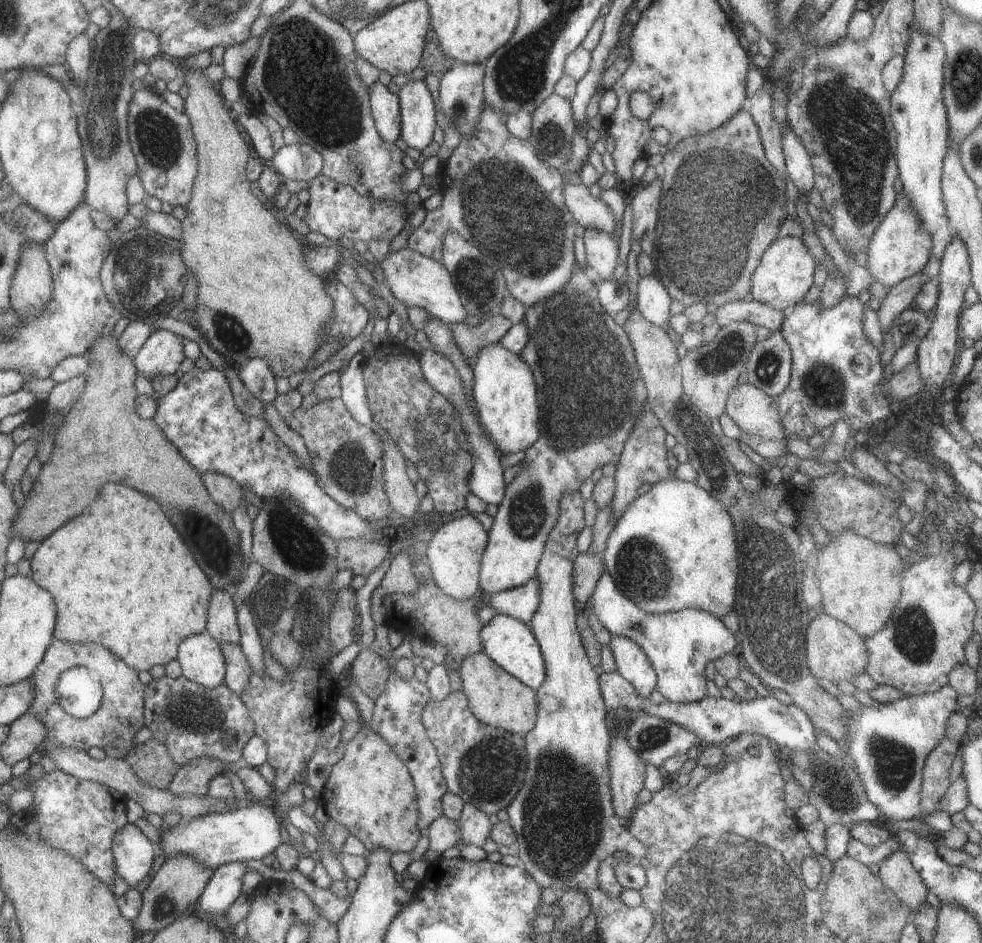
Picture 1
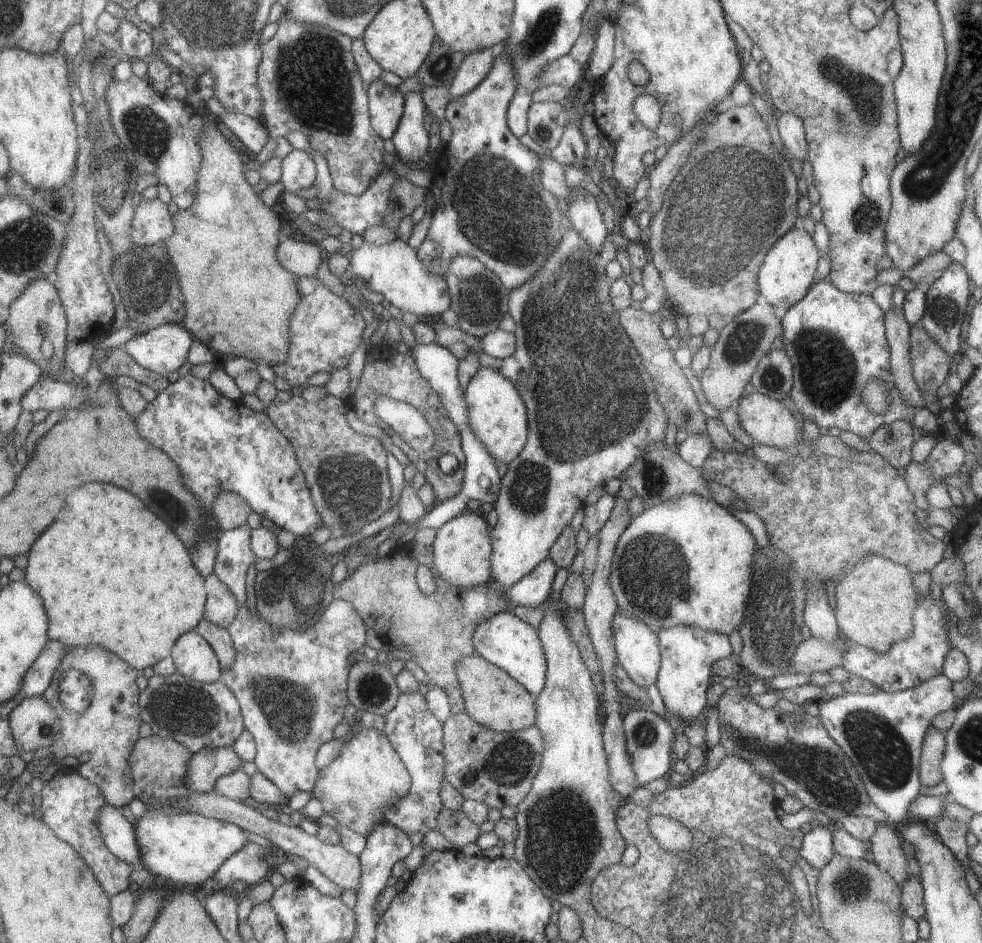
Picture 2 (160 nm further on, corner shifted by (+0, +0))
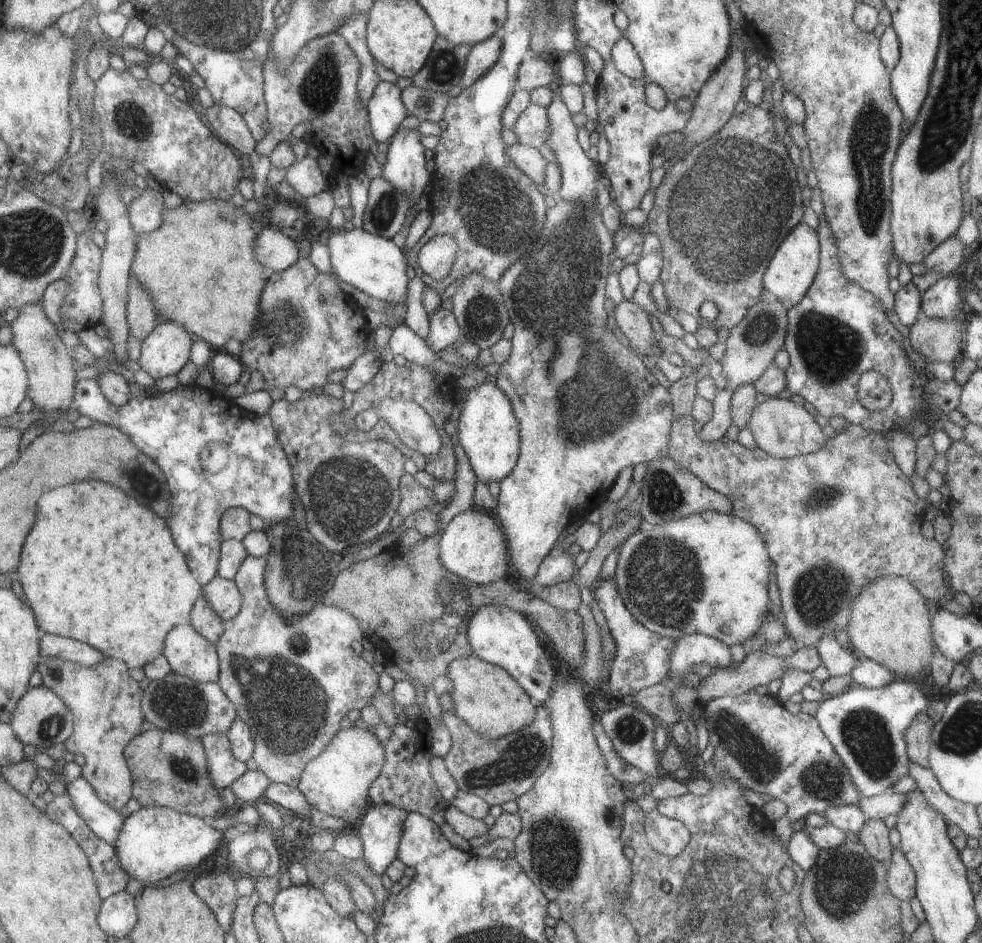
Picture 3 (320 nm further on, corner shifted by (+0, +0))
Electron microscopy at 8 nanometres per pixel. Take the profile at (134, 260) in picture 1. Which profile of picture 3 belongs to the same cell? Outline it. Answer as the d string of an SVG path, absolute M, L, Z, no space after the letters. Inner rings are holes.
M131 277L128 281L126 302L126 321L128 333L141 342L148 332L160 321L160 316L152 307L148 294Z

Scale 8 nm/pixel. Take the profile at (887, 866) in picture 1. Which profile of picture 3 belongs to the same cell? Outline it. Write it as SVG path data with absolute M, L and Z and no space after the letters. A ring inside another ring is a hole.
M867 819L857 831L857 838L867 854L889 866L892 847L887 838L889 829L882 819Z

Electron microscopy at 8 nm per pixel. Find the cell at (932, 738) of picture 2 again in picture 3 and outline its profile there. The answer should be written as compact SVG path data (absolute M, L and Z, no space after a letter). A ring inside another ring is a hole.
M925 711L918 712L904 730L902 736L906 742L906 753L908 760L927 768L929 766L928 746L929 735L934 721L932 721Z

